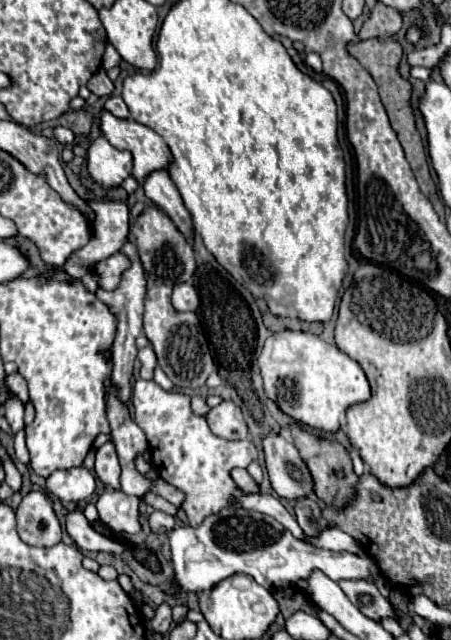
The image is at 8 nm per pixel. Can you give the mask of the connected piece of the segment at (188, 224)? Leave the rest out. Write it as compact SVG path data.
M154 171L146 183L144 183L146 197L152 199L178 227L178 231L186 237L190 245L194 245L194 225L192 225L192 215L186 209L176 185L172 183L168 171Z

